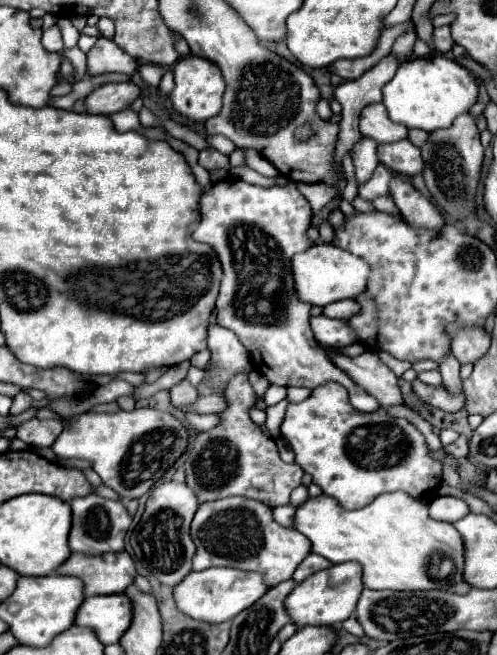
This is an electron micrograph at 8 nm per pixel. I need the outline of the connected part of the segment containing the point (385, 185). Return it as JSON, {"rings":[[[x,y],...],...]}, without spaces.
{"rings":[[[380,163],[376,167],[372,179],[358,187],[358,197],[366,199],[366,201],[374,201],[376,197],[390,195],[390,181],[392,181],[392,171]]]}

